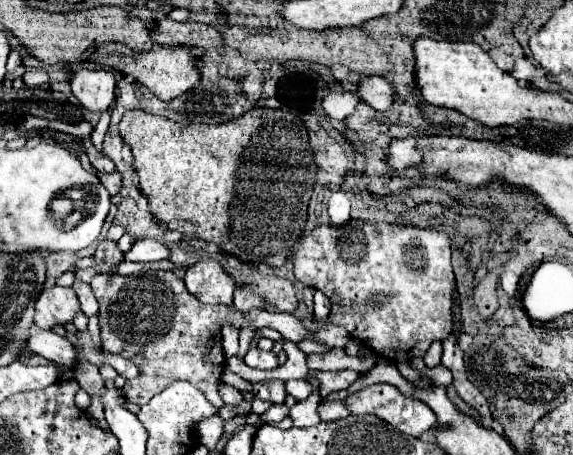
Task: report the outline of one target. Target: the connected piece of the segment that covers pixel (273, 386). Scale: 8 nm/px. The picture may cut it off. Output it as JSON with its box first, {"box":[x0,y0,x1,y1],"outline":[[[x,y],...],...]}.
{"box":[253,380,285,404],"outline":[[[269,380],[269,382],[255,382],[253,384],[253,392],[263,398],[269,400],[273,404],[281,404],[285,400],[285,390],[283,390],[285,382],[283,380]]]}

